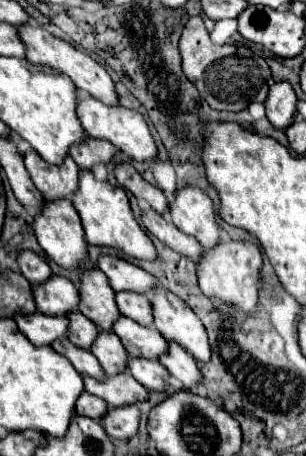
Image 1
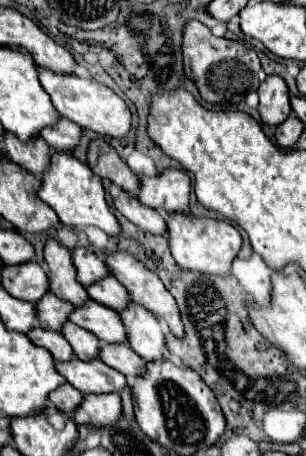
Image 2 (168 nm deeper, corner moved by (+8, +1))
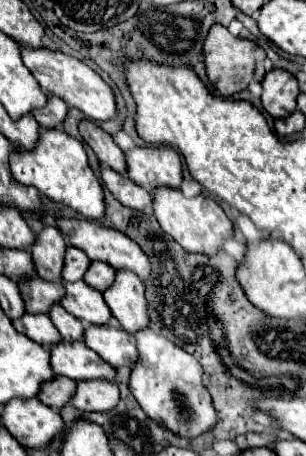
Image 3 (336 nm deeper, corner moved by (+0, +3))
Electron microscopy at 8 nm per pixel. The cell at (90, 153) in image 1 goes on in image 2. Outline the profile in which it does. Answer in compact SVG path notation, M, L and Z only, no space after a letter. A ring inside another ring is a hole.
M58 118L58 122L52 128L42 128L40 136L48 142L50 148L72 152L80 140L80 132L82 132L80 126L74 124L72 120Z

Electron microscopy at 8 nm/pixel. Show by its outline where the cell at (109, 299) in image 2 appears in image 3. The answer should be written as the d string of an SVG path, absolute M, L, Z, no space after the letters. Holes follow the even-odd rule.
M92 262L88 272L84 274L84 282L100 292L108 290L108 286L112 286L114 278L116 278L116 270L112 266L108 266L106 262Z

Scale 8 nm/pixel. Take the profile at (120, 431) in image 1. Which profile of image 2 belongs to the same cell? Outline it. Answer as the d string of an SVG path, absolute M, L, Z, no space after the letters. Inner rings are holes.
M118 392L108 394L84 394L82 402L74 410L76 424L98 422L100 426L112 424L112 420L120 418L120 396Z

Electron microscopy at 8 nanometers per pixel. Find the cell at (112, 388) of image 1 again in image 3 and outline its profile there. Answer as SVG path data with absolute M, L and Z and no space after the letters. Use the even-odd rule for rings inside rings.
M60 342L50 346L50 364L58 376L66 376L72 380L88 380L88 378L106 378L114 380L116 370L108 366L102 358L88 350L84 342Z

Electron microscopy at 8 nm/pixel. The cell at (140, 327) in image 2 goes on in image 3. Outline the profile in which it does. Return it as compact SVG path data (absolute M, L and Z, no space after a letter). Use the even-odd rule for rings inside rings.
M116 270L114 284L104 292L104 300L110 306L114 318L122 330L136 334L150 326L148 300L142 280L130 270Z

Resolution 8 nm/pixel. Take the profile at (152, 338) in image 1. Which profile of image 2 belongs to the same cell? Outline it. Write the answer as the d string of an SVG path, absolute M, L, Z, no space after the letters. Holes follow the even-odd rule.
M88 300L88 304L74 308L70 312L68 320L78 324L80 328L92 332L102 342L124 342L124 344L128 344L126 332L118 320L118 314L104 304Z

